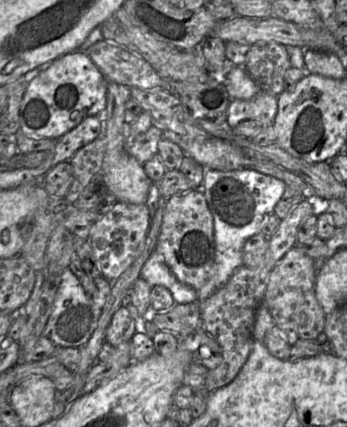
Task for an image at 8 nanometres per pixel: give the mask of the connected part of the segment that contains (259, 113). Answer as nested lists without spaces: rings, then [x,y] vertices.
[[[262,90],[248,100],[232,99],[227,110],[226,123],[235,128],[243,120],[256,120],[264,128],[273,125],[277,109],[277,96]]]

